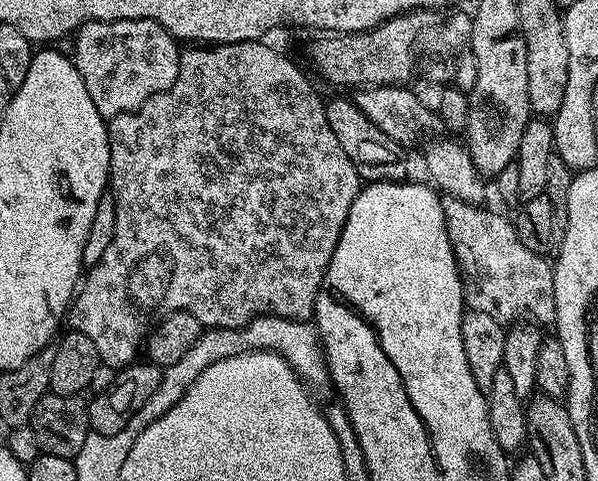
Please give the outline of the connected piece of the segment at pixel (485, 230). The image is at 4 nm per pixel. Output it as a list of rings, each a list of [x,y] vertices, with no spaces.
[[[450,197],[444,199],[443,205],[447,236],[464,275],[466,307],[487,312],[487,316],[495,316],[502,324],[517,324],[520,318],[530,318],[533,321],[530,323],[538,327],[552,327],[557,317],[550,259],[526,248],[523,240],[519,240],[516,225],[501,214],[484,210],[484,205]]]

